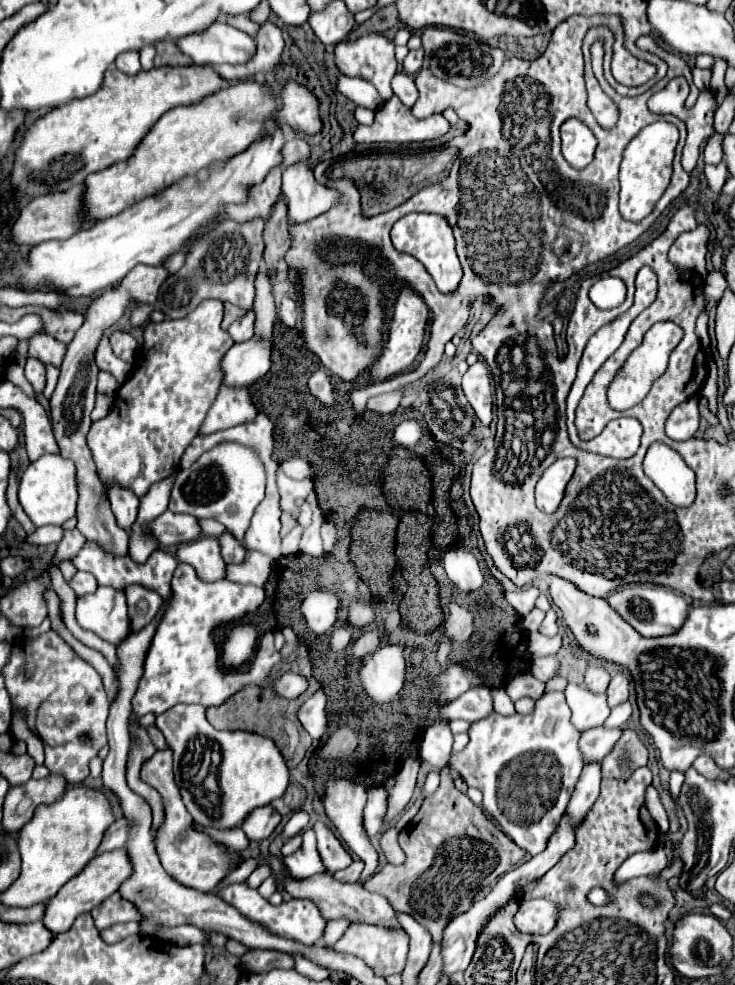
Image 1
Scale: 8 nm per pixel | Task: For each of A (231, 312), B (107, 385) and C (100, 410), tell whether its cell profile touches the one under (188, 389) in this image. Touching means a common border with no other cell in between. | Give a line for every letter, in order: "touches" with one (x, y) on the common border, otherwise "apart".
A: touches (222, 319)
B: touches (116, 391)
C: touches (106, 414)

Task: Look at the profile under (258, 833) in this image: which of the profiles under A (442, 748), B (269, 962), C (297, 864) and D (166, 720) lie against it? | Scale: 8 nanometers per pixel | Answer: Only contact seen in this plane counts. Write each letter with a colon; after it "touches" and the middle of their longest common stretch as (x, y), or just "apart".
A: apart
B: apart
C: apart
D: touches (252, 810)

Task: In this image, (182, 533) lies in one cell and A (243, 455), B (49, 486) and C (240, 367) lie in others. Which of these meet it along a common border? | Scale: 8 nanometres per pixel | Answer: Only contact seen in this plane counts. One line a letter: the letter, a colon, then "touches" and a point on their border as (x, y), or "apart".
A: touches (183, 512)
B: apart
C: apart

